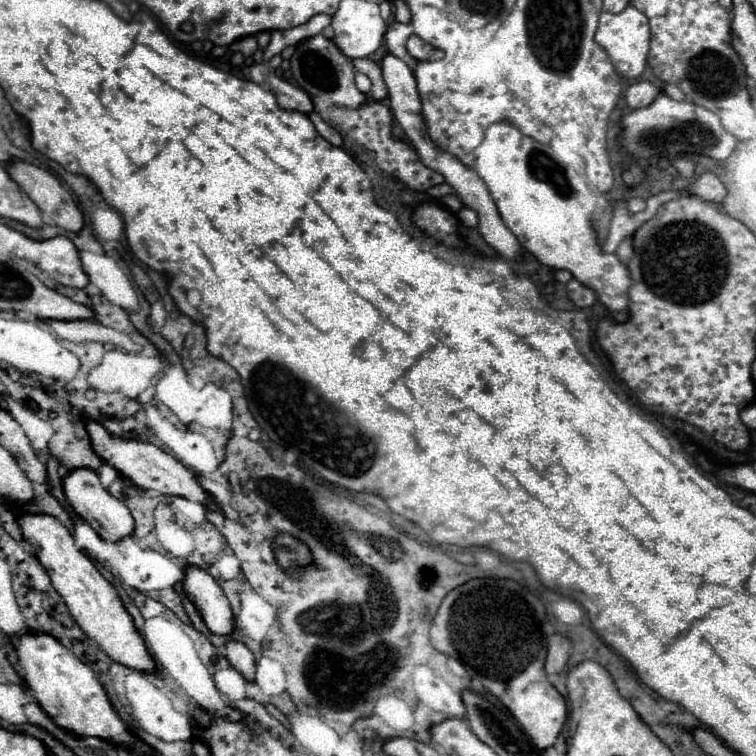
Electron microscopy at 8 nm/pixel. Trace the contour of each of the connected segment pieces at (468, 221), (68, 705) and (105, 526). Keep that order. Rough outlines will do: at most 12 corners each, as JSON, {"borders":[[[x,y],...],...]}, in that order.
{"borders":[[[466,206],[456,212],[462,226],[474,228],[478,214]],[[52,636],[16,646],[54,724],[128,750],[134,738],[92,668]],[[90,468],[62,478],[72,510],[104,540],[134,530],[122,500]]]}

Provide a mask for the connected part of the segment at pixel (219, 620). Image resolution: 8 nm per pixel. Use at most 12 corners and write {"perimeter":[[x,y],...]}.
{"perimeter":[[186,566],[186,596],[208,630],[232,632],[232,610],[216,580]]}

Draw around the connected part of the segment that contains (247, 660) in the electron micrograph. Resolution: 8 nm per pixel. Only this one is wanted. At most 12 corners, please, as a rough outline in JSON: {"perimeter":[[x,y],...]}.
{"perimeter":[[228,640],[224,654],[232,668],[254,680],[254,654]]}

